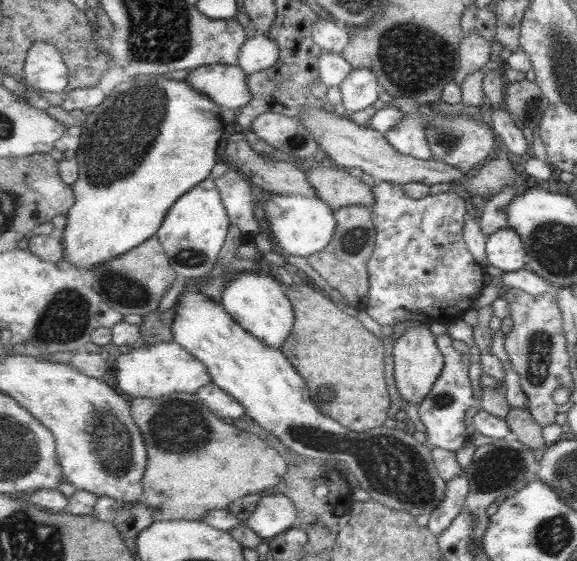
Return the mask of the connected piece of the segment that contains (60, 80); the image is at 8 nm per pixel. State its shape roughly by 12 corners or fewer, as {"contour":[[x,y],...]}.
{"contour":[[38,40],[19,82],[62,94],[69,82],[63,54]]}

